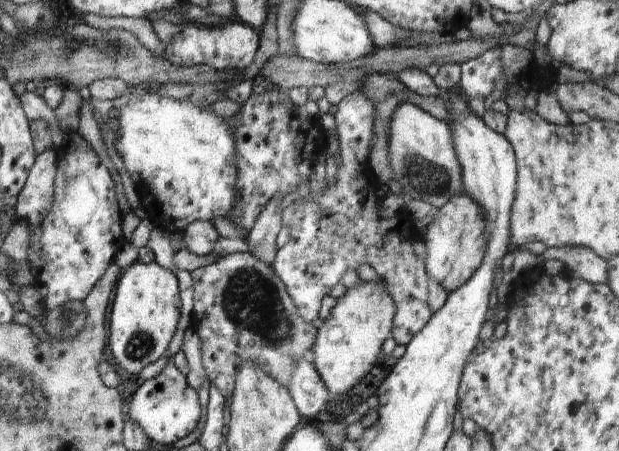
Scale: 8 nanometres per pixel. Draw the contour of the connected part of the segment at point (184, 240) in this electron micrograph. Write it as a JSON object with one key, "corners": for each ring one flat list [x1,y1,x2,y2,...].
{"corners":[[192,221,178,237,180,245,195,255,209,255,215,251,219,238,215,226,210,221]]}

